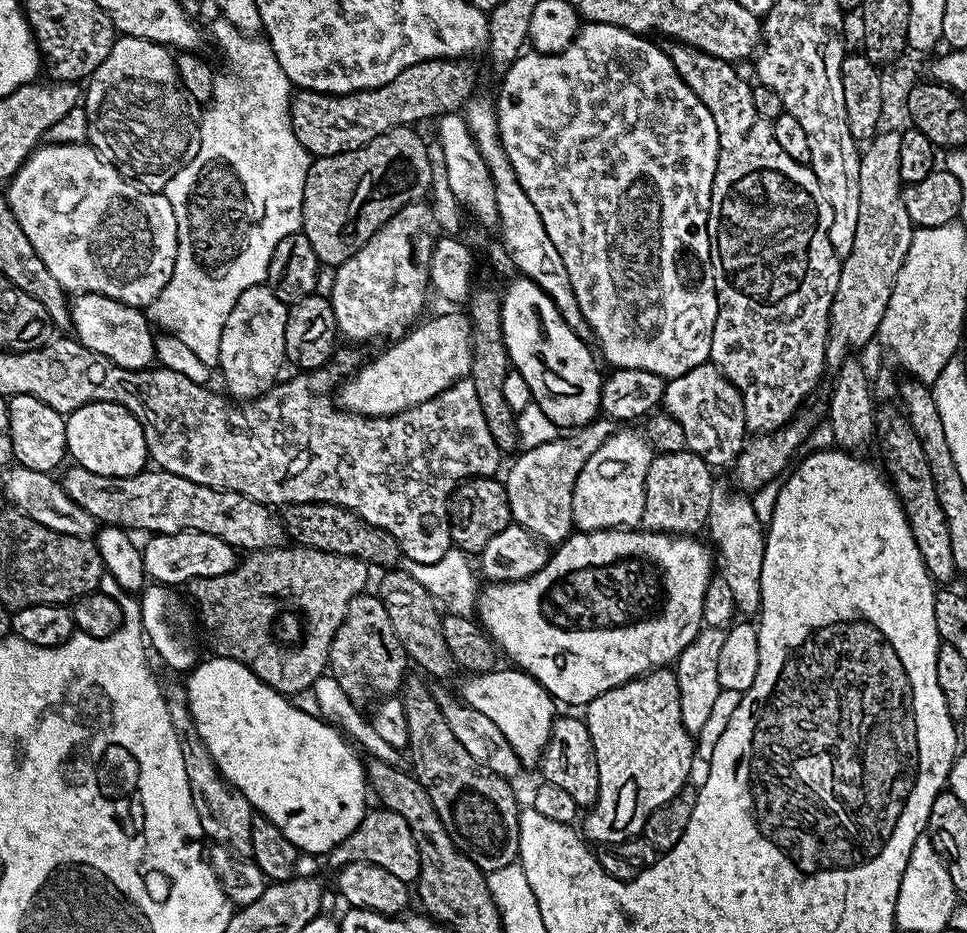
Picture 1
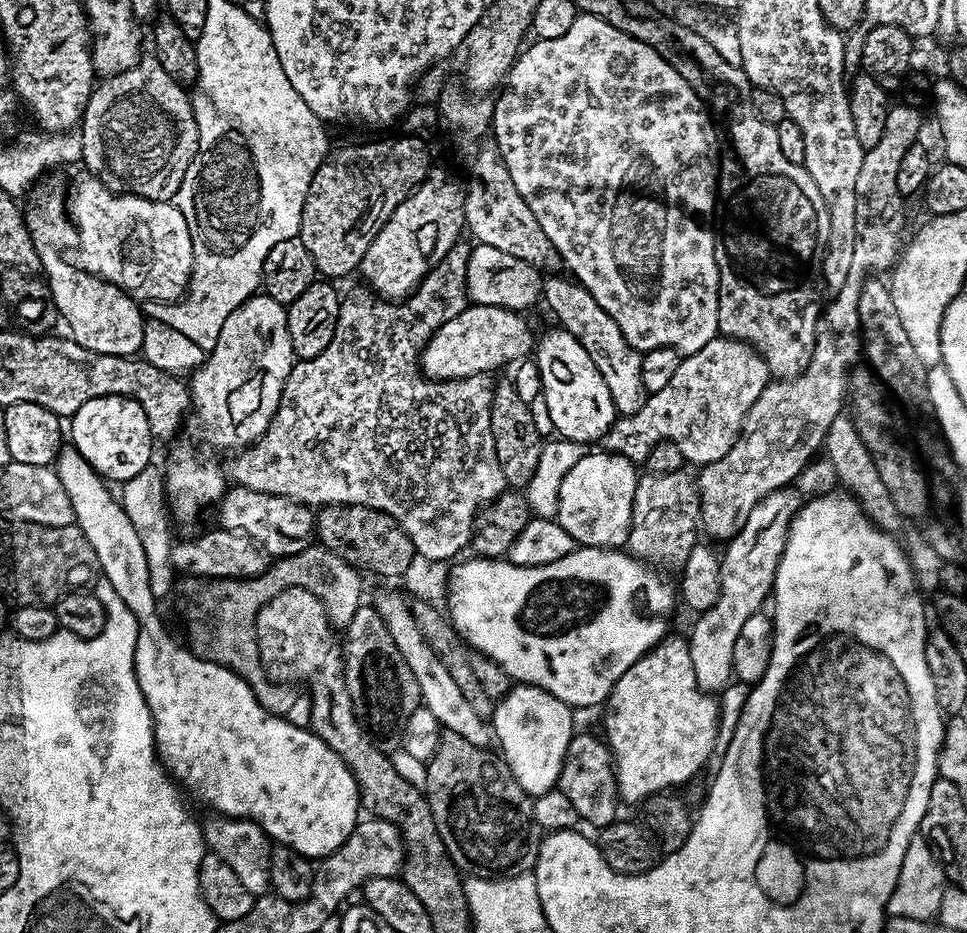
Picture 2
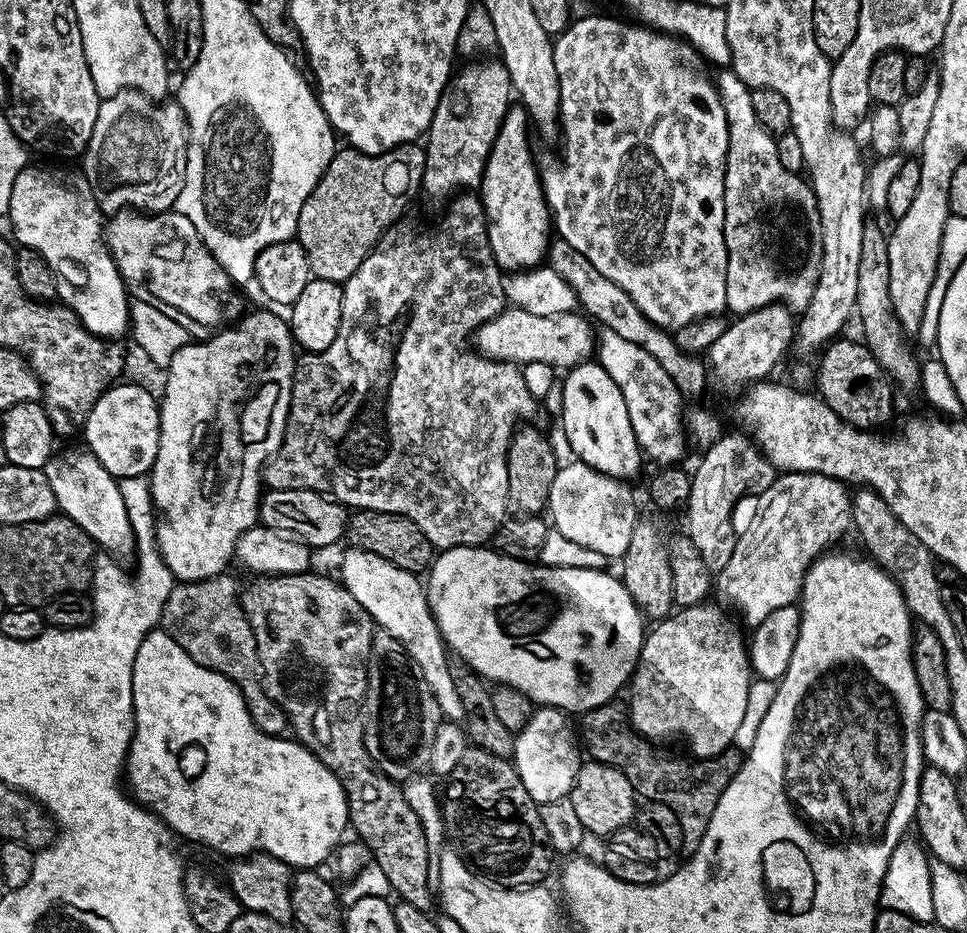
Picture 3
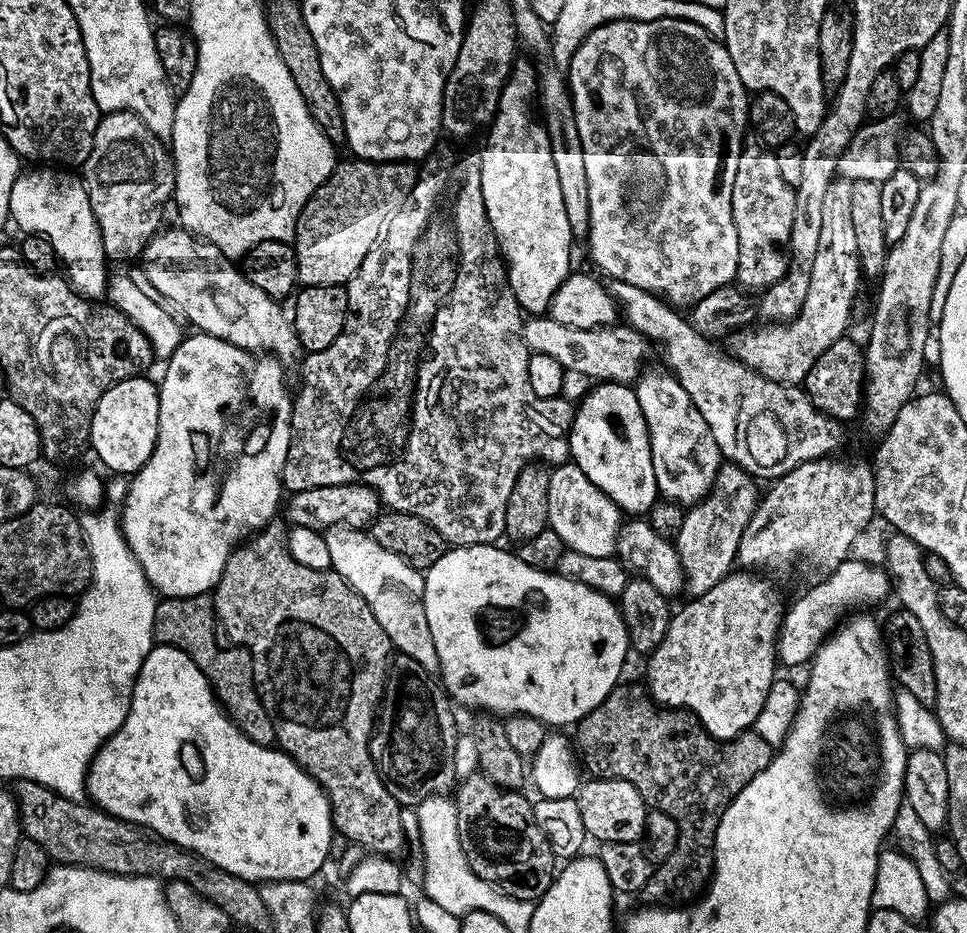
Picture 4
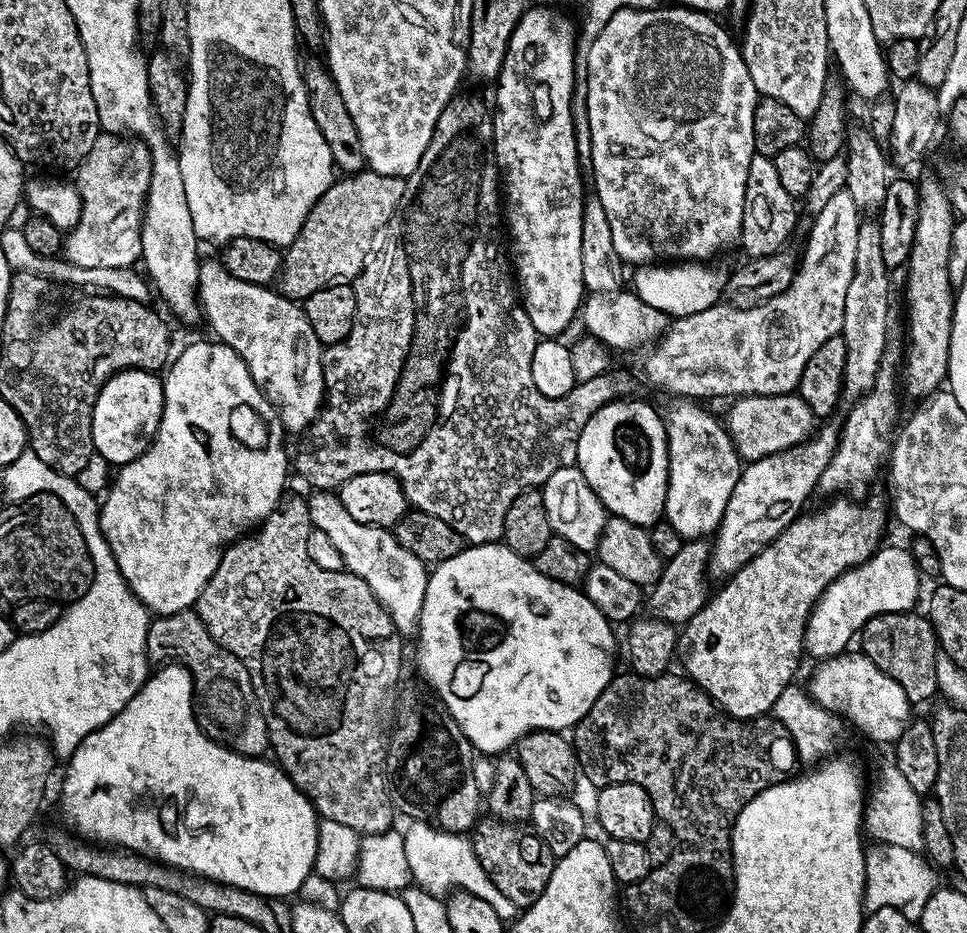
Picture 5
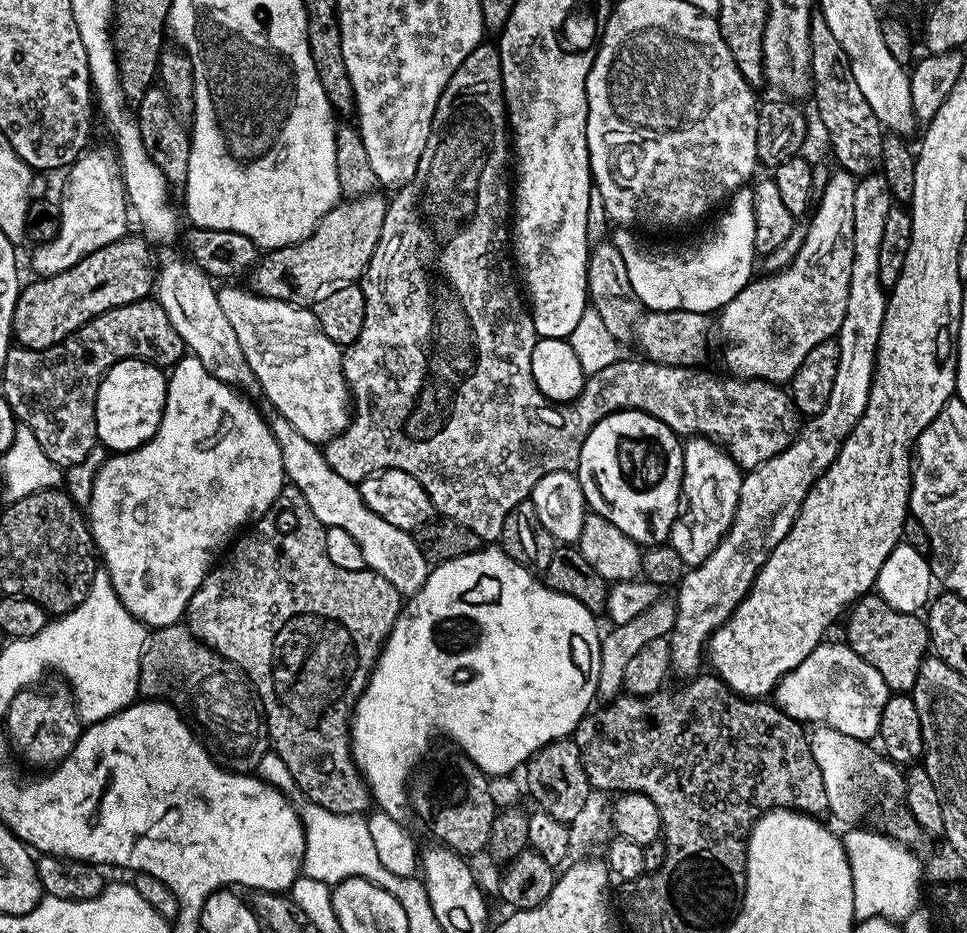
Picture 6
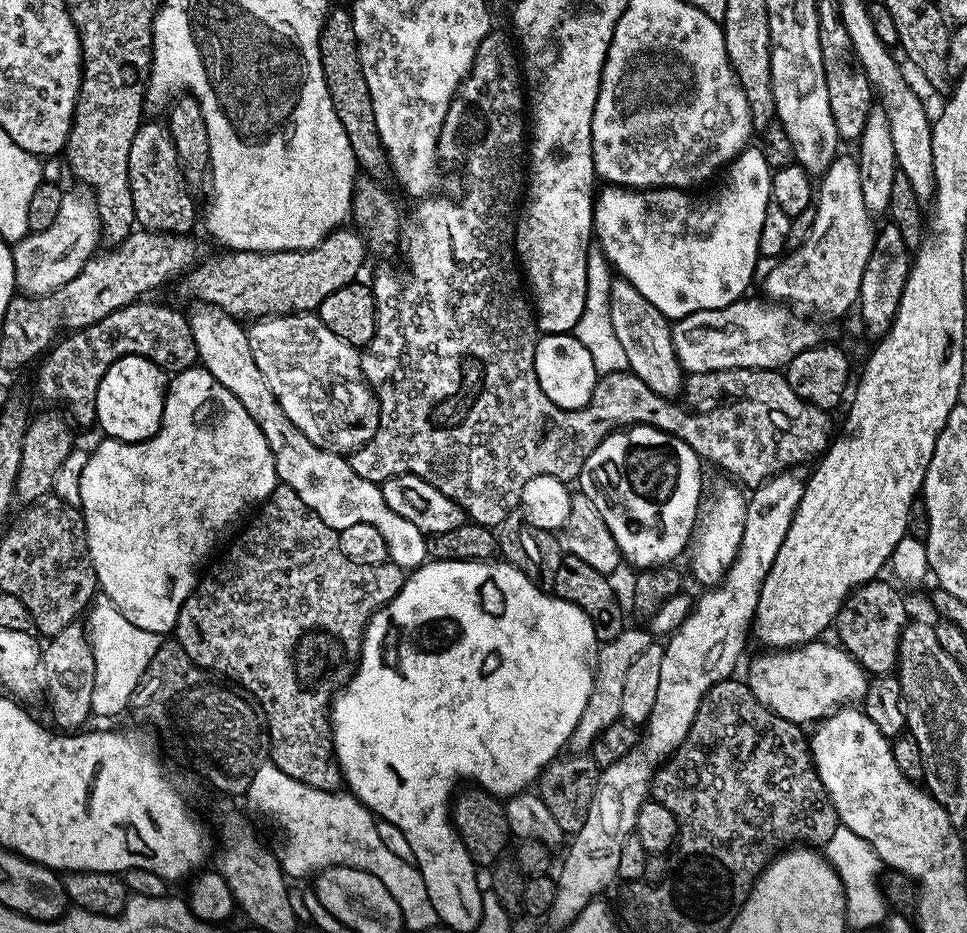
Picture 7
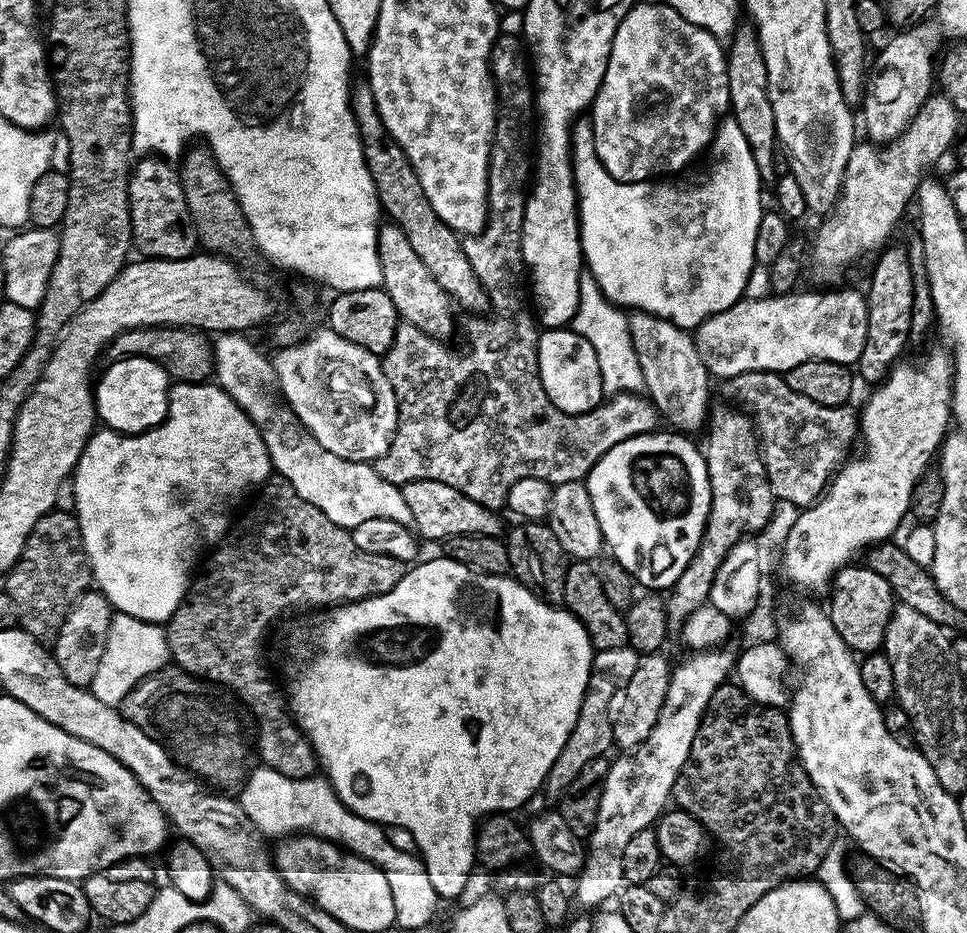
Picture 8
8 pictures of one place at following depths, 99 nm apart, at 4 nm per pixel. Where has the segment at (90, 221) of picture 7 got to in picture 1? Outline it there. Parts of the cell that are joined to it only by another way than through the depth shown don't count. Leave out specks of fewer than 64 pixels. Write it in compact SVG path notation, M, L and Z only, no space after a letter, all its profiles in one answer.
M121 35L107 58L87 77L82 106L88 115L87 143L149 192L163 190L170 178L174 178L174 174L190 163L194 154L198 154L202 108L194 98L190 98L186 86L182 86L176 77L173 53L165 45Z

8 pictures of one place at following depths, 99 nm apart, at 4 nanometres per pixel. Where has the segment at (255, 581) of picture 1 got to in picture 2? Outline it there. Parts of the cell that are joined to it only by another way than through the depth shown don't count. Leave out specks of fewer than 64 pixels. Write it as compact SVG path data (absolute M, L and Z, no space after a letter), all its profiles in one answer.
M313 546L293 556L281 556L269 563L260 576L235 580L229 576L181 575L180 612L184 615L184 628L188 631L187 647L206 662L214 662L242 678L270 716L291 717L296 708L296 688L291 684L278 684L269 678L260 661L256 623L258 610L287 588L305 588L324 601L328 619L336 626L347 626L356 611L362 607L360 600L361 573L346 563L329 548Z

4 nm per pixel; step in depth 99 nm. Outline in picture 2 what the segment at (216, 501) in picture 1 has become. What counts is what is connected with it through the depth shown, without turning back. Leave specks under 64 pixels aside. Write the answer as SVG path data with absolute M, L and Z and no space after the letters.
M234 486L225 491L219 501L219 508L219 527L227 528L230 532L244 532L251 540L256 541L269 557L293 556L313 547L316 512L307 504L299 504L285 496L271 496L258 490Z

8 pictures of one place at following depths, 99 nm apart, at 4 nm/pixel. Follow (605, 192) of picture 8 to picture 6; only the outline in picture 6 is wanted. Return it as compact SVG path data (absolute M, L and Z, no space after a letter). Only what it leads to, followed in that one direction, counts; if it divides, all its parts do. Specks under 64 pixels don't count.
M748 186L733 192L726 204L728 212L721 211L721 216L713 222L712 228L705 230L700 244L692 244L689 248L672 248L669 252L660 248L655 252L638 237L631 236L628 233L631 231L613 231L610 242L618 254L622 254L622 262L626 262L631 295L645 309L654 312L686 310L705 314L719 313L754 276L752 263L757 263L758 253L754 242L756 219L752 193L753 189Z

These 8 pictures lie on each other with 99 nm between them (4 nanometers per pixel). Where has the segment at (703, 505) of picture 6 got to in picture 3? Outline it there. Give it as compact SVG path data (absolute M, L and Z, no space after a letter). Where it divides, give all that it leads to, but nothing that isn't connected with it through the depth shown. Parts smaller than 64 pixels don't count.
M606 327L598 332L598 363L614 378L614 386L622 390L626 414L630 414L630 426L634 426L641 453L656 466L679 465L686 445L686 416L683 411L680 413L682 395L670 374L642 346L628 342Z

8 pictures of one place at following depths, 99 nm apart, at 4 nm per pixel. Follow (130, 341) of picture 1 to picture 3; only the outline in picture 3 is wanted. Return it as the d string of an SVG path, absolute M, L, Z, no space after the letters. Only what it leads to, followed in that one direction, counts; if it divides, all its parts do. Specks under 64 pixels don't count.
M25 166L24 169L18 174L18 178L14 178L14 186L10 190L10 206L8 207L8 214L6 217L7 223L12 223L11 235L14 237L15 243L21 248L29 248L34 250L38 254L42 254L42 258L46 258L46 262L50 266L52 273L56 275L56 294L62 301L65 308L68 308L76 315L76 319L80 321L80 324L86 331L92 333L94 336L99 336L105 340L115 341L116 336L120 336L129 331L129 305L130 297L128 298L128 292L126 287L126 281L121 276L120 271L116 269L116 263L112 257L112 253L108 251L106 243L106 228L100 219L102 219L102 213L100 207L96 205L96 199L94 198L94 190L90 190L90 182L84 177L83 171L77 170L76 172L72 168L32 168L33 166Z

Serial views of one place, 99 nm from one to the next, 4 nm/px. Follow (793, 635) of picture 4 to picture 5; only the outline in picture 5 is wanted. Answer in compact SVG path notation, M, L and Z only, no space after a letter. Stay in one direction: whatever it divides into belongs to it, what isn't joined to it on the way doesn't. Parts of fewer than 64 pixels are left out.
M881 546L876 549L876 553L867 560L864 564L859 564L857 568L851 568L848 572L842 573L840 577L837 578L833 584L831 584L828 589L825 590L822 595L820 595L820 601L815 604L812 608L811 614L808 615L808 625L804 627L804 650L805 653L810 657L813 656L813 661L819 662L821 660L828 660L832 656L841 655L849 647L848 644L857 639L858 633L866 626L866 622L870 622L870 618L874 618L878 614L882 614L883 612L911 612L913 609L917 607L916 599L920 596L920 572L916 569L916 560L911 556L910 553L907 552L904 548L887 548L887 546Z

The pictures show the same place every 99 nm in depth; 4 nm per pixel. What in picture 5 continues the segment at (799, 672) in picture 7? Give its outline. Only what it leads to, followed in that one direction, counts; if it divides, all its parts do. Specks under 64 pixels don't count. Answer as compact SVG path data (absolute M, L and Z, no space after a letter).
M852 651L819 661L815 665L816 673L813 674L812 681L806 684L807 691L826 711L833 714L844 712L843 719L848 719L858 731L865 732L874 743L895 745L897 738L910 723L913 705L908 703L906 690L902 690L902 686L898 686L894 678L878 670L878 666L874 666L874 662L870 662L863 651Z

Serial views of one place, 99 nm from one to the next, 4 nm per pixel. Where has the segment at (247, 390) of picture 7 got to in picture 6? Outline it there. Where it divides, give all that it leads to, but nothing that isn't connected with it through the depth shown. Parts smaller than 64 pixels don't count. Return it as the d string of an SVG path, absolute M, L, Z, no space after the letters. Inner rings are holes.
M176 256L161 263L156 273L154 296L162 310L166 310L166 318L170 318L174 330L178 330L185 349L199 358L219 380L241 389L257 387L254 374L242 354L242 346L238 346L238 334L234 334L234 326L230 326L226 314L222 314L217 285L195 260ZM272 414L267 417L267 421L282 450L284 475L294 487L302 490L306 502L310 502L310 510L314 510L317 518L328 528L346 530L346 534L350 534L354 538L354 542L358 542L365 565L371 571L382 574L382 578L386 578L386 582L390 582L390 586L394 586L394 590L398 590L401 597L410 598L415 594L426 582L430 571L428 559L422 554L420 547L416 545L415 535L411 531L404 531L397 526L392 526L389 522L383 521L373 510L368 509L359 487L353 481L342 478L342 474L334 474L334 470L330 470L330 466L326 462L323 451L306 438L302 438L302 434L298 434L298 430L294 430L294 426L290 426L290 422L286 422L286 418Z

